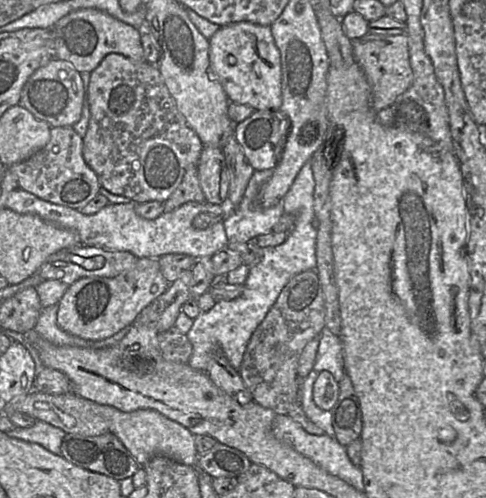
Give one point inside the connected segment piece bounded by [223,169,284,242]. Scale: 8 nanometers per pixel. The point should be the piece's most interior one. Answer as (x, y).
(248, 221)

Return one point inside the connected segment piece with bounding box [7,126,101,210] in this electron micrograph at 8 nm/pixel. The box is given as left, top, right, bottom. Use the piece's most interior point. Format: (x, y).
(58, 173)

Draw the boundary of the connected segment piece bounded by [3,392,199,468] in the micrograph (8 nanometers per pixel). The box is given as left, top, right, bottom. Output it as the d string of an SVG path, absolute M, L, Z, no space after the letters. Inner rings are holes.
M31 392L3 404L3 412L22 412L52 426L62 429L65 433L85 436L113 434L132 454L141 468L155 456L165 456L181 464L196 466L198 452L194 436L181 424L170 420L161 413L150 409L139 409L133 412L122 412L112 406L100 405L82 398L74 393L51 395Z

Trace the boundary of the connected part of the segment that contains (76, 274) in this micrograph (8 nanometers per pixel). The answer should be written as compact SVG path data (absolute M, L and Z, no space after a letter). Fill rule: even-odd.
M79 245L55 252L34 274L45 280L59 280L71 285L85 277L116 277L131 269L137 260L136 256L127 251Z

